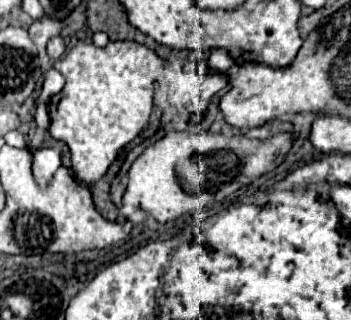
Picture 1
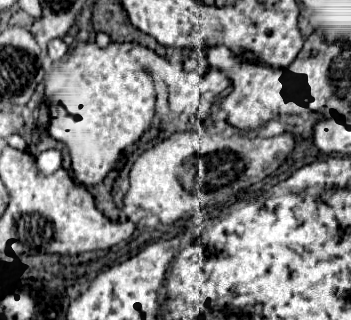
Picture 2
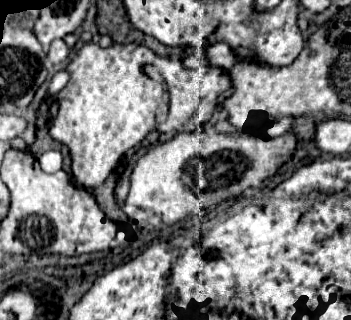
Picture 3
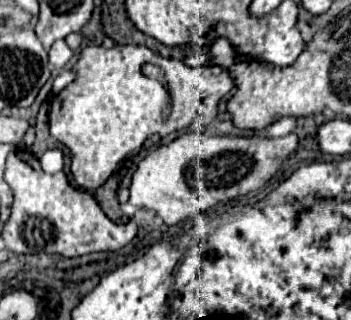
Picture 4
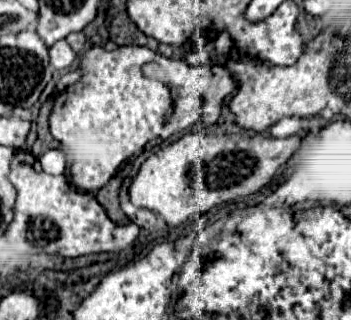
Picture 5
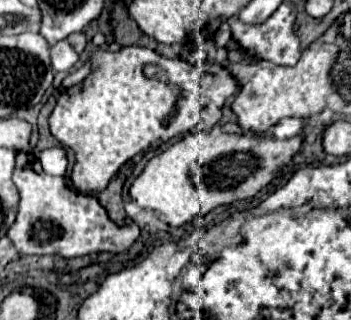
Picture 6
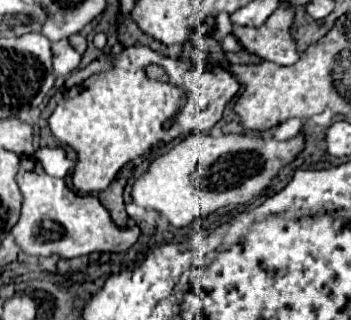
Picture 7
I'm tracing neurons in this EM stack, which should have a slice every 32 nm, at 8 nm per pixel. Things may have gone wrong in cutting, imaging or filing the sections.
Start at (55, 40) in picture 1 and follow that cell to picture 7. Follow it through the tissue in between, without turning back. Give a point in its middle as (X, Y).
(66, 59)

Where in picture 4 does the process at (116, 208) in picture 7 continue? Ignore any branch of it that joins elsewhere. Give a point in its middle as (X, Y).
(107, 196)

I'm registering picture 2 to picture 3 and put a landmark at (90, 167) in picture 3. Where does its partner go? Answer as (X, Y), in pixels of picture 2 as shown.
(90, 167)

